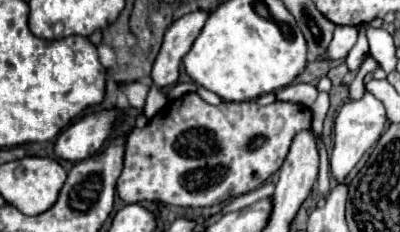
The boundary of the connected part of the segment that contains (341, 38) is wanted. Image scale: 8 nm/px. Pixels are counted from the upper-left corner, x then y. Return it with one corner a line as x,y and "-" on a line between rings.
336,26
334,38
330,46
326,48
326,54
322,54
316,60
342,60
350,52
350,48
356,44
356,28
354,26

